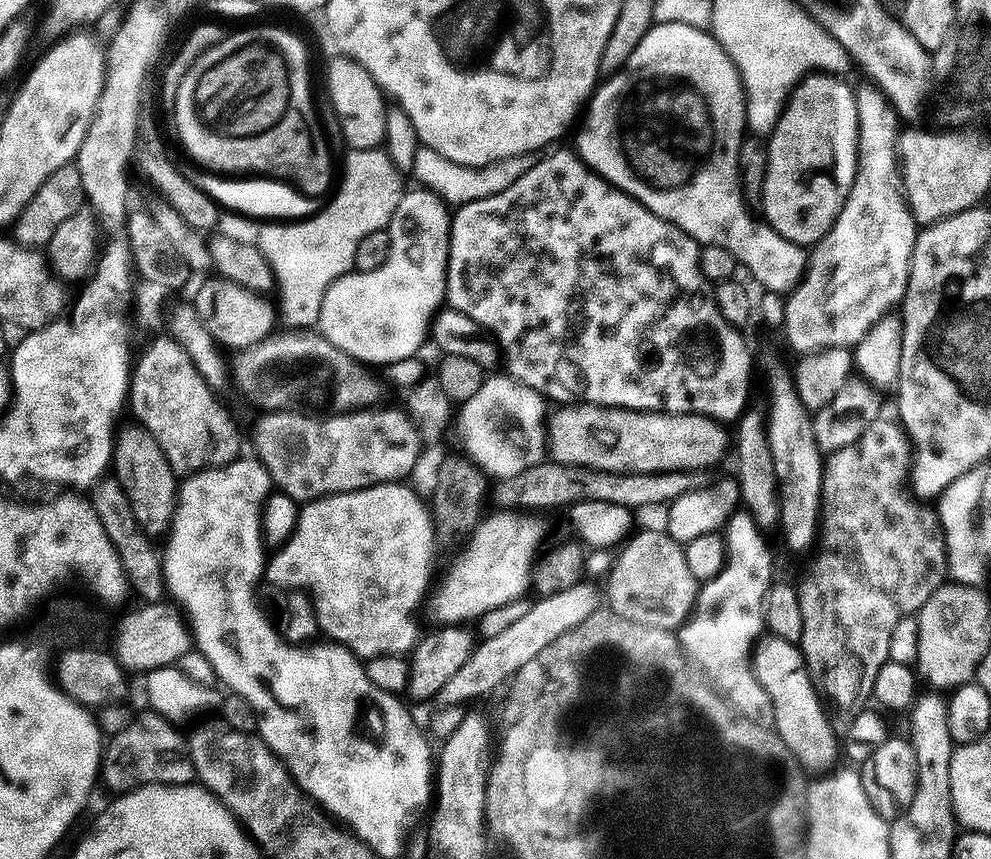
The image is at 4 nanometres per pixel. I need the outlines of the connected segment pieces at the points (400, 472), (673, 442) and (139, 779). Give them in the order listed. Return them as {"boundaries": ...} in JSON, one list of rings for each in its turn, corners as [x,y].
{"boundaries":[[[[383,408],[327,418],[302,412],[264,412],[257,415],[252,428],[255,459],[268,471],[273,485],[297,502],[403,481],[412,475],[422,441],[403,411]]],[[[581,403],[580,408],[564,408],[550,420],[550,456],[560,464],[577,464],[607,472],[699,472],[707,470],[730,448],[730,432],[719,420],[693,412],[645,412],[635,408],[606,408]]],[[[145,710],[141,716],[133,715],[127,726],[107,741],[102,752],[102,784],[113,788],[113,793],[123,794],[146,784],[191,784],[196,771],[188,753],[185,733],[180,733],[175,723]]]]}

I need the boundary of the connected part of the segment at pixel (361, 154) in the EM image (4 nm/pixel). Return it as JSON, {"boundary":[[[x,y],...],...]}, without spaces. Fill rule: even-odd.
{"boundary":[[[383,147],[353,148],[345,153],[344,173],[341,174],[340,180],[338,176],[338,183],[335,185],[330,199],[319,212],[307,218],[297,219],[295,222],[261,223],[264,225],[257,230],[256,238],[254,238],[254,245],[272,271],[275,287],[278,290],[280,288],[279,319],[285,320],[288,323],[285,325],[292,330],[308,330],[319,321],[322,298],[326,294],[326,290],[338,277],[353,271],[358,242],[362,238],[366,238],[366,234],[374,234],[387,229],[402,195],[401,169],[396,167],[396,163],[388,157],[387,151]]]}

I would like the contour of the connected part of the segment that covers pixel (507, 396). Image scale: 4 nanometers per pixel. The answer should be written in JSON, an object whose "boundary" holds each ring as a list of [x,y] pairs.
{"boundary":[[[507,374],[489,375],[478,394],[459,405],[458,420],[464,438],[465,451],[486,477],[497,476],[503,482],[530,466],[541,463],[546,456],[546,416],[541,393]]]}

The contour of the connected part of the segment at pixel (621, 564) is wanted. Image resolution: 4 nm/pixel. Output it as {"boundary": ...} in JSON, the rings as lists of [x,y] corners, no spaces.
{"boundary":[[[664,530],[638,532],[615,553],[616,561],[608,572],[607,607],[630,622],[651,628],[679,629],[685,621],[699,613],[706,595],[706,585],[692,569],[681,541]]]}

